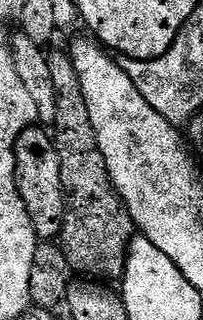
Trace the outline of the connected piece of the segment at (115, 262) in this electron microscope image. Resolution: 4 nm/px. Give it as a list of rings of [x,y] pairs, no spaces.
[[[51,51],[47,53],[47,59],[57,103],[53,140],[61,159],[63,196],[67,198],[61,248],[69,267],[76,274],[100,283],[115,283],[122,278],[127,266],[127,248],[137,233],[135,222],[131,220],[105,167],[105,159],[101,155],[97,135],[89,119],[89,107],[85,107],[85,95],[81,95],[77,67],[73,67],[70,52]]]

